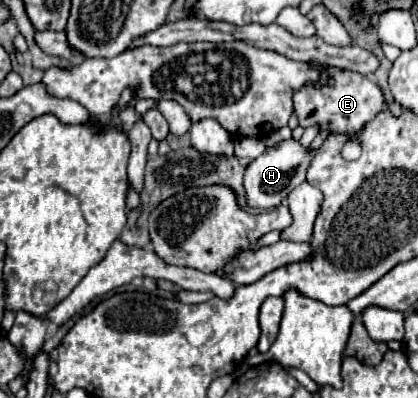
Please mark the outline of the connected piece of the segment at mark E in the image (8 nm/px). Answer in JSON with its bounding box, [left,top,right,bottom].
[292,61,384,161]

